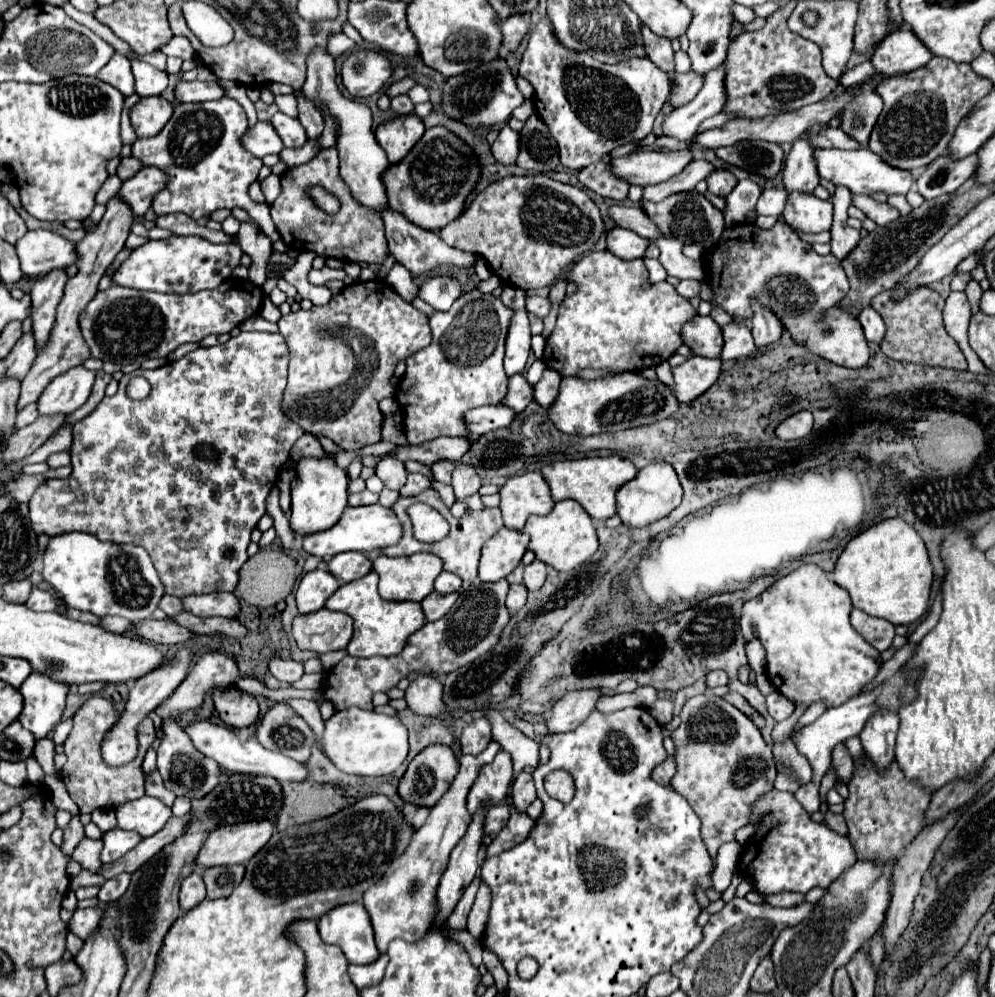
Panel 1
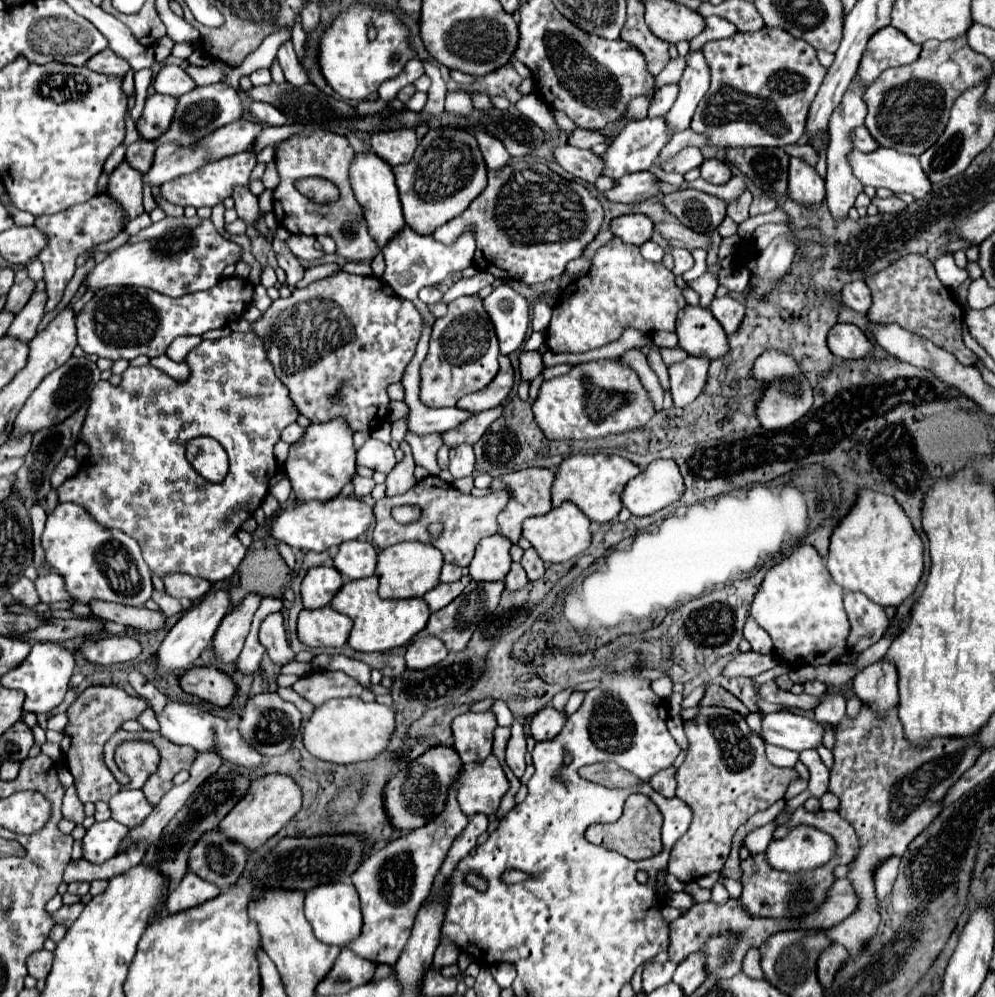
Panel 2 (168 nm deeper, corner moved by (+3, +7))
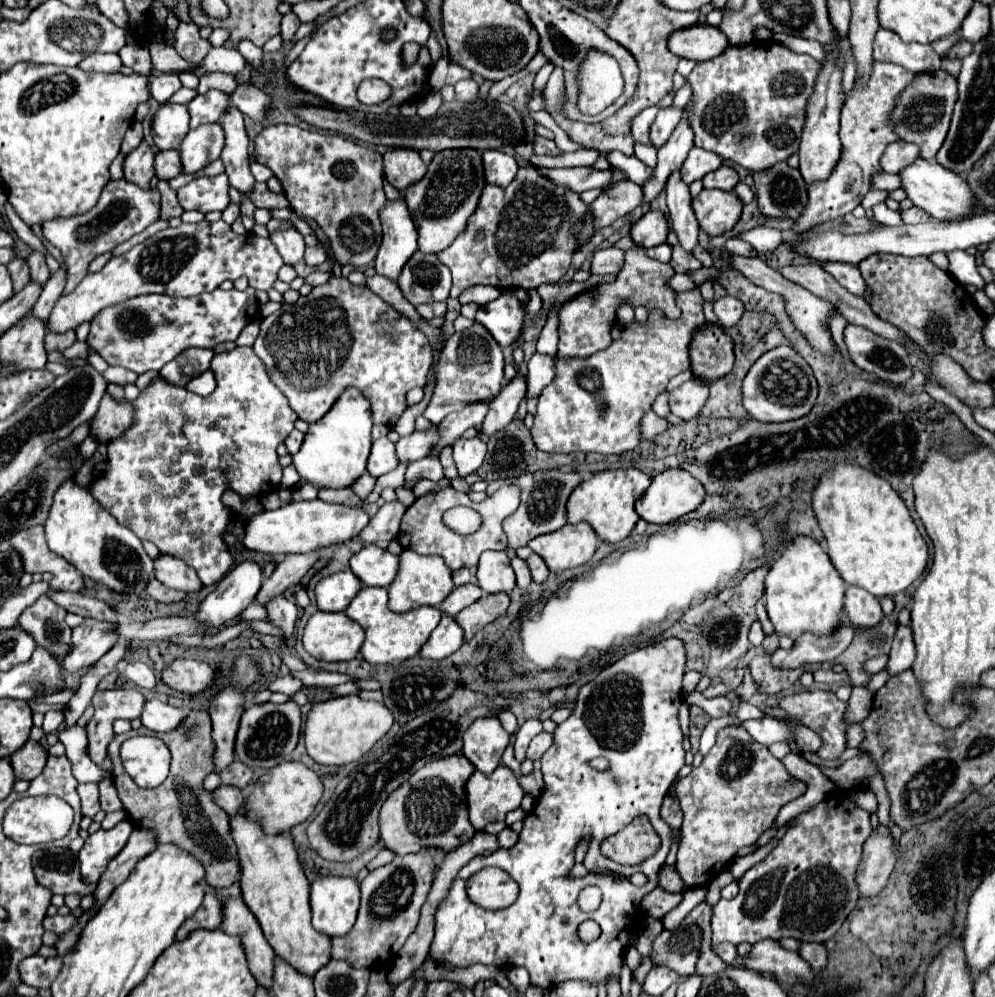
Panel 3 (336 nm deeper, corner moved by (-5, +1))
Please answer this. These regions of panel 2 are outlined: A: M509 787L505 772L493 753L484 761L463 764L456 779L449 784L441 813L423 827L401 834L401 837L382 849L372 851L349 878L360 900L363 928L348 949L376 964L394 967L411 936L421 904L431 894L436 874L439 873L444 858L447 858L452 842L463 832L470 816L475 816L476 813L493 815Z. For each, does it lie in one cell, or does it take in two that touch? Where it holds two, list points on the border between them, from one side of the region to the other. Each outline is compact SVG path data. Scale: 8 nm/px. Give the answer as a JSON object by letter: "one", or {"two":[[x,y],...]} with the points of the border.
{"A":{"two":[[461,768],[462,772],[459,778],[456,800],[459,807],[469,816]]}}

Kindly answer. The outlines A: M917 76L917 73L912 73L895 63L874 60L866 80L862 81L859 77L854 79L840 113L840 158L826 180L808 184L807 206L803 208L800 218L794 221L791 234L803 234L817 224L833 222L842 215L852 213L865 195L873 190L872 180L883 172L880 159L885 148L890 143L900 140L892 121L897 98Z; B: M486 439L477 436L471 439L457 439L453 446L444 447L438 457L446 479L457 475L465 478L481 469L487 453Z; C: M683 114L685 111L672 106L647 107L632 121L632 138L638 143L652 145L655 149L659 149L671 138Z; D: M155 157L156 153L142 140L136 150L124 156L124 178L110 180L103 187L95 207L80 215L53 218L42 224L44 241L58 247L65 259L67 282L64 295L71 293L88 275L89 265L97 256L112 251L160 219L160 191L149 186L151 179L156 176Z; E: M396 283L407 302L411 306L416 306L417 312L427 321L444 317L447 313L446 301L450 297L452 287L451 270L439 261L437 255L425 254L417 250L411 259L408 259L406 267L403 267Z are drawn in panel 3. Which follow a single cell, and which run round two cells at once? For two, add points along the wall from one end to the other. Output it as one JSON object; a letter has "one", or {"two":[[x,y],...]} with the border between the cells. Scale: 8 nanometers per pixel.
{"A":"one","B":{"two":[[452,446],[451,455],[458,474]]},"C":{"two":[[660,108],[649,127],[649,140],[651,144]]},"D":{"two":[[123,178],[144,189],[149,188]]},"E":{"two":[[445,302],[428,302],[416,306]]}}

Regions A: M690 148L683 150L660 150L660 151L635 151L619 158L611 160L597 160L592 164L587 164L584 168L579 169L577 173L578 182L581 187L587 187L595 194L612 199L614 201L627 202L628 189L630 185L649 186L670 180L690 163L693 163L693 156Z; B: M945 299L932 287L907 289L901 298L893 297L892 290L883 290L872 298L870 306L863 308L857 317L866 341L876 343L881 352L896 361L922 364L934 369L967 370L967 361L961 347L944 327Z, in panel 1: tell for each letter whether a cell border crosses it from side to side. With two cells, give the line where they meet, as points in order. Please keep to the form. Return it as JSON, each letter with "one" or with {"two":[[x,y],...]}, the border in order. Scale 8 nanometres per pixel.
{"A":{"two":[[609,160],[608,163],[611,169],[631,184]]},"B":{"two":[[871,305],[884,322],[885,331],[879,345]]}}

